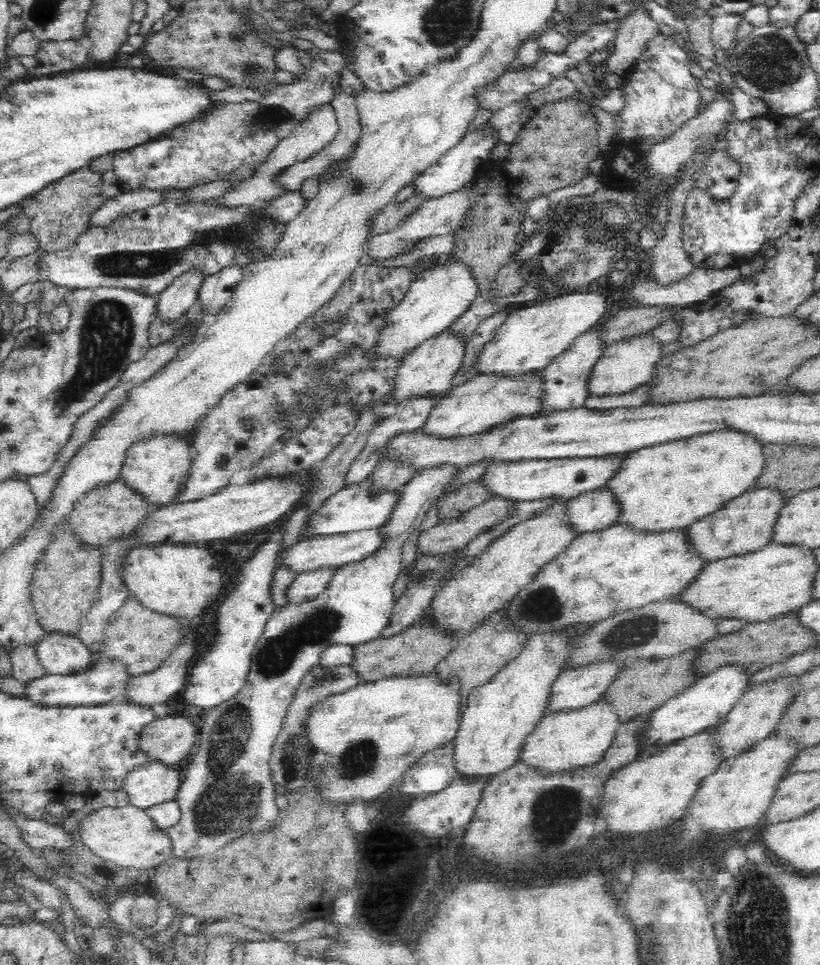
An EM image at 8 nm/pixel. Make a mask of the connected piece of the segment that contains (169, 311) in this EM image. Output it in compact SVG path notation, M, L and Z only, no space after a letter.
M193 266L177 276L160 294L155 315L164 321L180 318L198 301L200 286L207 276Z

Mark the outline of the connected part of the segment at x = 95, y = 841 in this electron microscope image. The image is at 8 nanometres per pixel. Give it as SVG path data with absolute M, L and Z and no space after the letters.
M132 803L126 806L99 808L81 820L78 831L90 850L104 860L127 869L141 869L150 873L172 855L172 840L167 831L156 826L145 809Z

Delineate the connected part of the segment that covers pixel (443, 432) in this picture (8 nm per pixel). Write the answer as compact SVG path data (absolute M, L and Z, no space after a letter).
M541 371L519 375L477 372L468 382L448 389L436 402L422 429L438 437L457 437L487 431L518 417L532 417L543 406L544 377Z

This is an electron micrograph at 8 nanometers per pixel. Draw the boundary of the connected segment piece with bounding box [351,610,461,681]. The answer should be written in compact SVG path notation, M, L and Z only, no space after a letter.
M428 610L405 630L388 638L378 638L356 645L351 665L364 681L400 675L419 677L436 673L438 663L450 654L459 642L460 632L441 630Z

